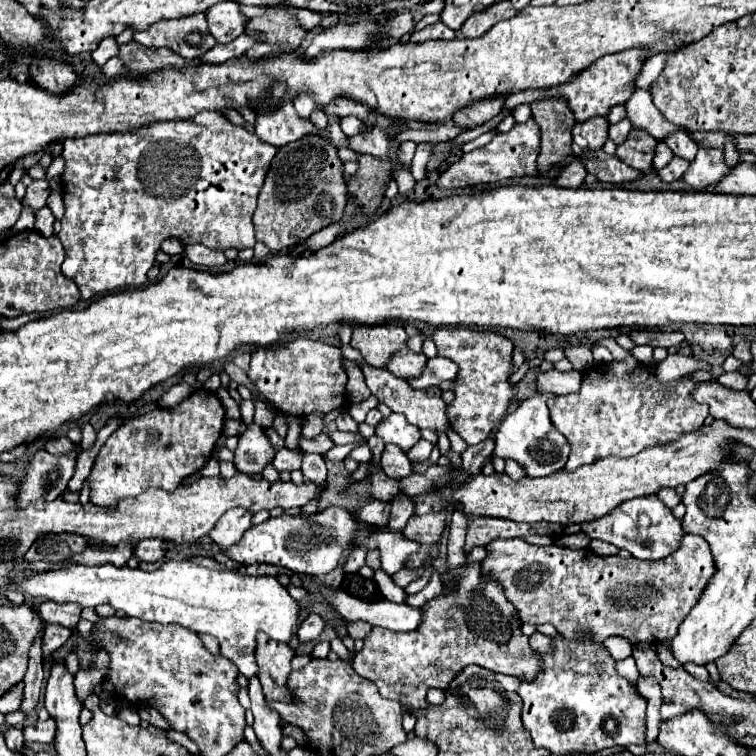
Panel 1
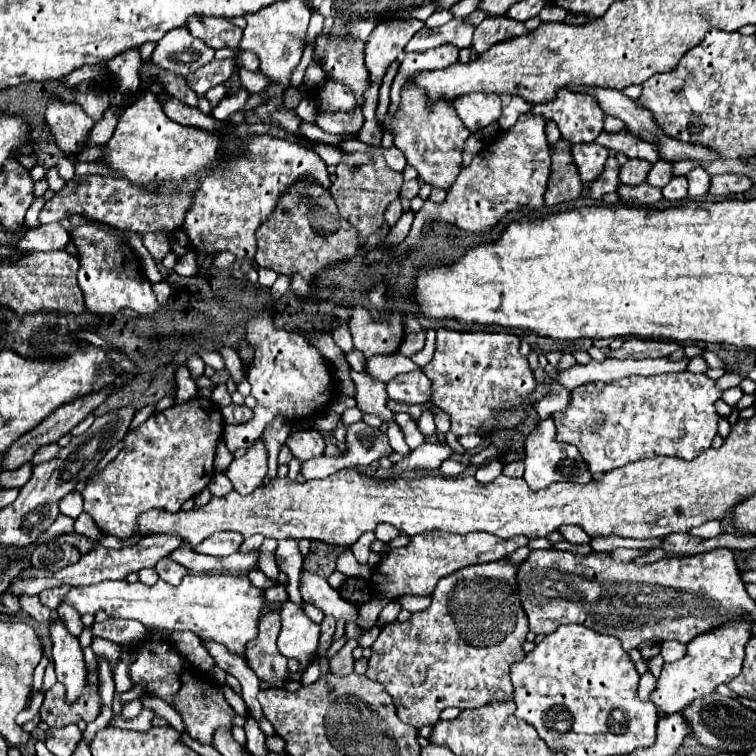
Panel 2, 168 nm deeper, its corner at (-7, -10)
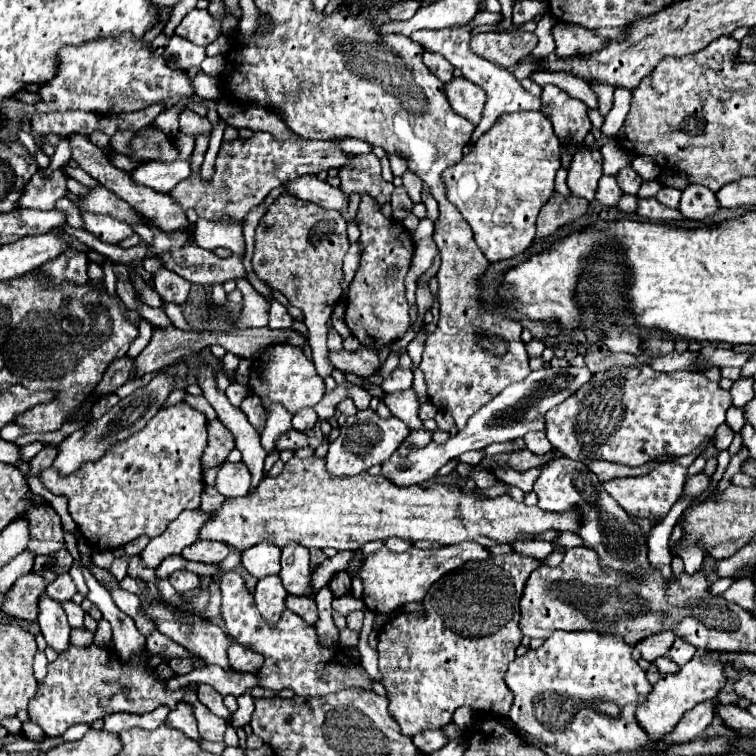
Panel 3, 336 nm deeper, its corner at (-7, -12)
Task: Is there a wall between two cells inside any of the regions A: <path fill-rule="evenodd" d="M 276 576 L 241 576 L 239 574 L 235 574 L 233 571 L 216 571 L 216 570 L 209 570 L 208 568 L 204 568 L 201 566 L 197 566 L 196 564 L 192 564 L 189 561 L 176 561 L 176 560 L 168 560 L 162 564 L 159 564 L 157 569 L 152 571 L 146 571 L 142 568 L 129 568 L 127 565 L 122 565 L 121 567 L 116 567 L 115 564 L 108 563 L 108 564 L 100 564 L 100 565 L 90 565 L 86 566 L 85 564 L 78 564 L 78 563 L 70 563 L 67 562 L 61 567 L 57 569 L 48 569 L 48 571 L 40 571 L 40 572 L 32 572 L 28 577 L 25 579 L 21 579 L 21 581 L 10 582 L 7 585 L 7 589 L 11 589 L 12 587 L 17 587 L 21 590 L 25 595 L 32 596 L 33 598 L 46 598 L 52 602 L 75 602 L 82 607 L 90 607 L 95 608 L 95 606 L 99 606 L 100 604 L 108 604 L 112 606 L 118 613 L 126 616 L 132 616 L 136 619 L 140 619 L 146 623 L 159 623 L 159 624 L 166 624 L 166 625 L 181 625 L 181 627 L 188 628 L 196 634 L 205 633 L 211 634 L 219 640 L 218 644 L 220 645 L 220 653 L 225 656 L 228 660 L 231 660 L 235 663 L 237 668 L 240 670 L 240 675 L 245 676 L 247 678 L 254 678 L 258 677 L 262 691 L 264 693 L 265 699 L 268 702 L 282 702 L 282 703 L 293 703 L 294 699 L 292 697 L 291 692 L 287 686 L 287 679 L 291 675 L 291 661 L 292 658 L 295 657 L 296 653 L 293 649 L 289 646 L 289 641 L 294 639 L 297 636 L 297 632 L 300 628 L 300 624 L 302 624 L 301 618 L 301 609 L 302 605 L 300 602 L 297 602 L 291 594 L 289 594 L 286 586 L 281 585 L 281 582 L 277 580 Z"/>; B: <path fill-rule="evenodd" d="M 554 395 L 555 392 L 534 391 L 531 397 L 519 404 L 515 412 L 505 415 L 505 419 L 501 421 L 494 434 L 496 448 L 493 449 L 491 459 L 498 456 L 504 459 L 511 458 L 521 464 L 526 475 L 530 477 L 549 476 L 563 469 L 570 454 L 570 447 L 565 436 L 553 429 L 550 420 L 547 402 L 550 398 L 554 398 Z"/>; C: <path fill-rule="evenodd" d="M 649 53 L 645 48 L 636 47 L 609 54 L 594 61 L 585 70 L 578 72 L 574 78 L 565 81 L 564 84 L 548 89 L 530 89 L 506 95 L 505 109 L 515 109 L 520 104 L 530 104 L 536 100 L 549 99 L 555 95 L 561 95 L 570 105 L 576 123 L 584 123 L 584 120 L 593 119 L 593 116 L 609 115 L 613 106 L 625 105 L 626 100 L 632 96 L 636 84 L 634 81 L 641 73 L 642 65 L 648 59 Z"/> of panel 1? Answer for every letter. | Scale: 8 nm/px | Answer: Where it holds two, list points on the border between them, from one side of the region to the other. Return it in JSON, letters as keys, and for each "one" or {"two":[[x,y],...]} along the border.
{"A":{"two":[[287,643],[273,639],[262,631],[256,636],[254,655],[258,676]]},"B":"one","C":"one"}

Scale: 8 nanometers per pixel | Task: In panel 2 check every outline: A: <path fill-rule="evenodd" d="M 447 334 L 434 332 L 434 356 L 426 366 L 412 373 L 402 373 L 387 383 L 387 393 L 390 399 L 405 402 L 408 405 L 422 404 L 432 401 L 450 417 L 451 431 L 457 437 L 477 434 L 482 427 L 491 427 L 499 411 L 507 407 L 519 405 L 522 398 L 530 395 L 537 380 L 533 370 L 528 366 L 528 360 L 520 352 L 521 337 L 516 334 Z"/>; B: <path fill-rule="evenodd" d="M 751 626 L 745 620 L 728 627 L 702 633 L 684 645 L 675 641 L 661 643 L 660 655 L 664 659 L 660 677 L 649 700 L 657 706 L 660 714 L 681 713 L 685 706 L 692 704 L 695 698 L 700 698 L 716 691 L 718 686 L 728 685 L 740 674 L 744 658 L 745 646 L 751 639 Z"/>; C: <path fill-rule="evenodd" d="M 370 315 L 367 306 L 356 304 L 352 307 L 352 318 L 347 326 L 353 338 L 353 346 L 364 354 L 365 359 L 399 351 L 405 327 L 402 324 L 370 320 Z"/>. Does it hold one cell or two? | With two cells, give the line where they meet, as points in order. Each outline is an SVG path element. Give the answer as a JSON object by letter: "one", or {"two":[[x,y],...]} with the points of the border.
{"A":{"two":[[421,369],[431,382],[430,400]]},"B":{"two":[[687,645],[686,651],[681,657],[676,661],[665,663]]},"C":"one"}

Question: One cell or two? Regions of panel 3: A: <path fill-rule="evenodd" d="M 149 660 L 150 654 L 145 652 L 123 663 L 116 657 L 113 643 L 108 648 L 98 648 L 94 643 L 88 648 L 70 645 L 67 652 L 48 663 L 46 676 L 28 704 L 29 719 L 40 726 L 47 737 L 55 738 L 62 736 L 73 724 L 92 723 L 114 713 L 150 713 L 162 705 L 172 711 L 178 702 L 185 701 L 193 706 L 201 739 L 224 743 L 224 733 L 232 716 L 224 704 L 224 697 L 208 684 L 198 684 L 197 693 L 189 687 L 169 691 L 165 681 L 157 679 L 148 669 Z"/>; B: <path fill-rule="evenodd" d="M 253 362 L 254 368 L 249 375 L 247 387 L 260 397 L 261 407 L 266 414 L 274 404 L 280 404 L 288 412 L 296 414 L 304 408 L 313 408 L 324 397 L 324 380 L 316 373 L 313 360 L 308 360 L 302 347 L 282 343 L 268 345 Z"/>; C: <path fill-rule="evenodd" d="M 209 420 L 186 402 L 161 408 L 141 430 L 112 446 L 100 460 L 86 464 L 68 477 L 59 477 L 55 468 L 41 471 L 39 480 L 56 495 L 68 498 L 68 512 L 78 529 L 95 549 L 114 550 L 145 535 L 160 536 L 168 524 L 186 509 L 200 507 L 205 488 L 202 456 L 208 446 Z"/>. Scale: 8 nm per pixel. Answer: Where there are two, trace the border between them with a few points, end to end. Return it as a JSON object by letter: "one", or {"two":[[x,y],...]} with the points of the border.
{"A":{"two":[[196,693],[197,699],[201,703],[228,723]]},"B":"one","C":"one"}

